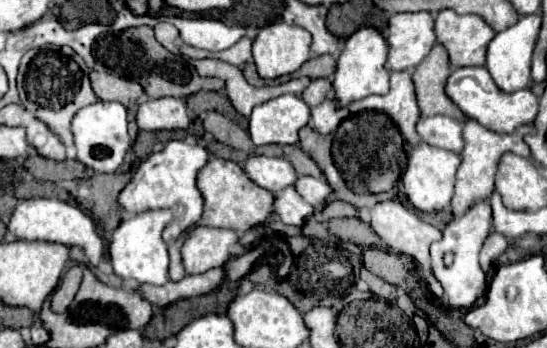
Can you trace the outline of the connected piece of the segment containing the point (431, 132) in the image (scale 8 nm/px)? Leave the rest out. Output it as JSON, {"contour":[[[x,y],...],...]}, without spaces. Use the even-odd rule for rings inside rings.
{"contour":[[[429,116],[417,122],[417,132],[423,142],[459,154],[463,150],[463,124],[449,116]]]}

